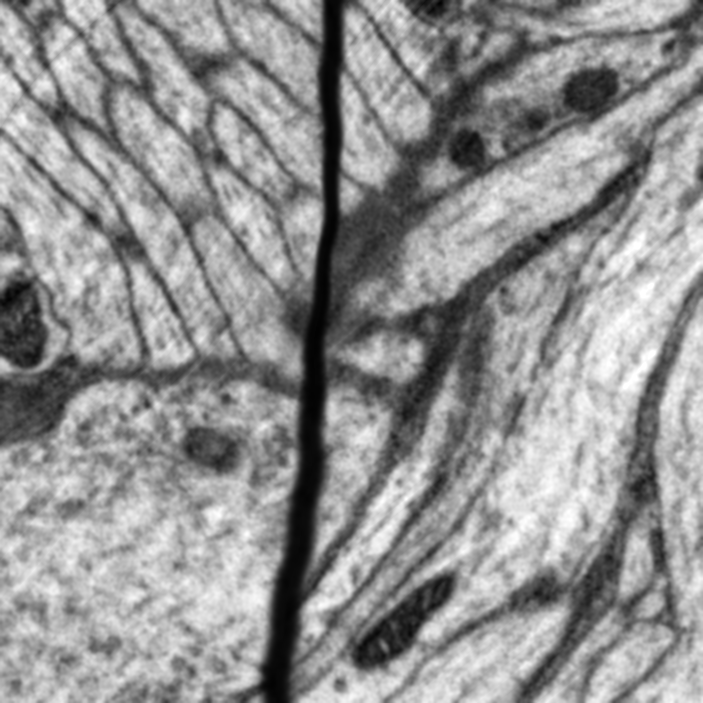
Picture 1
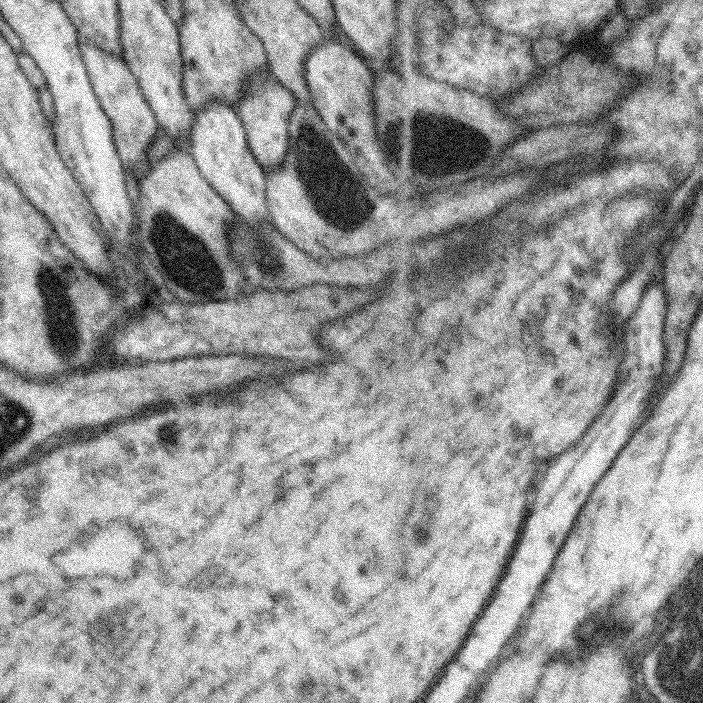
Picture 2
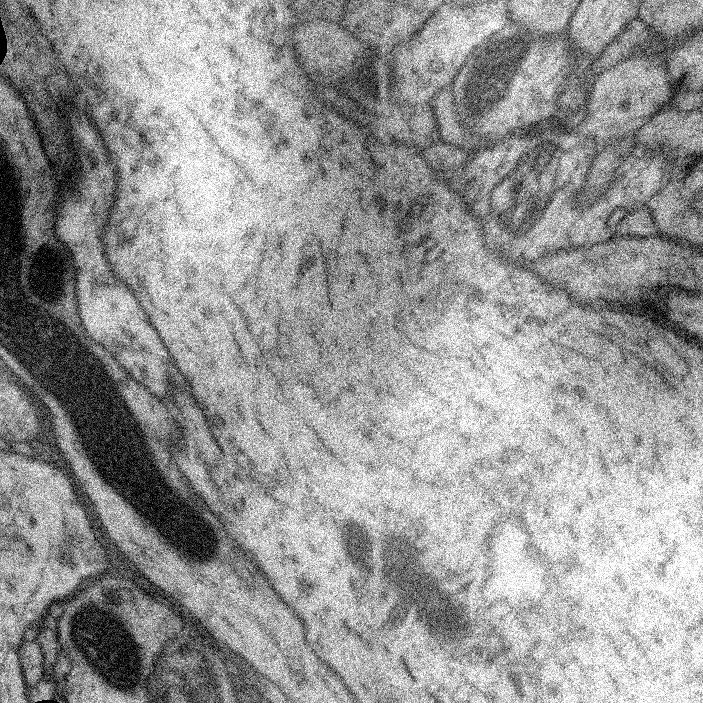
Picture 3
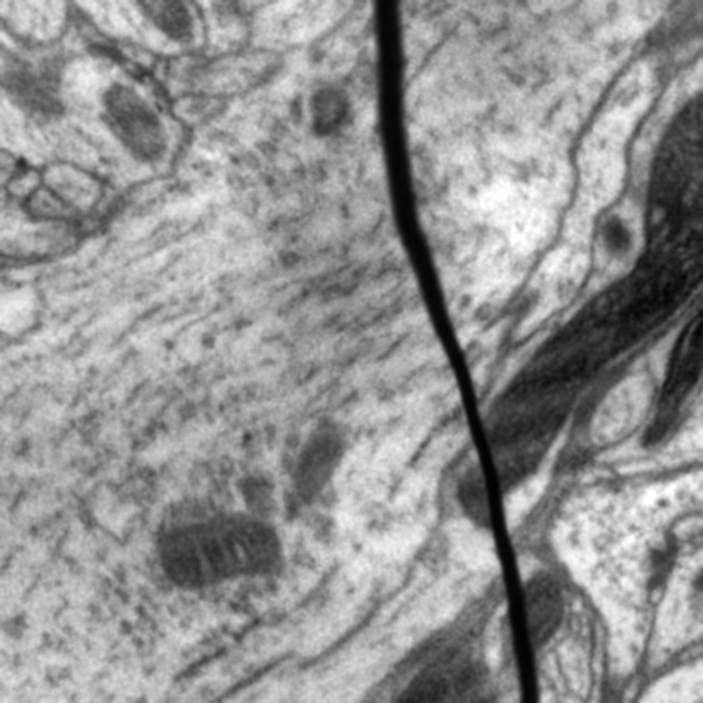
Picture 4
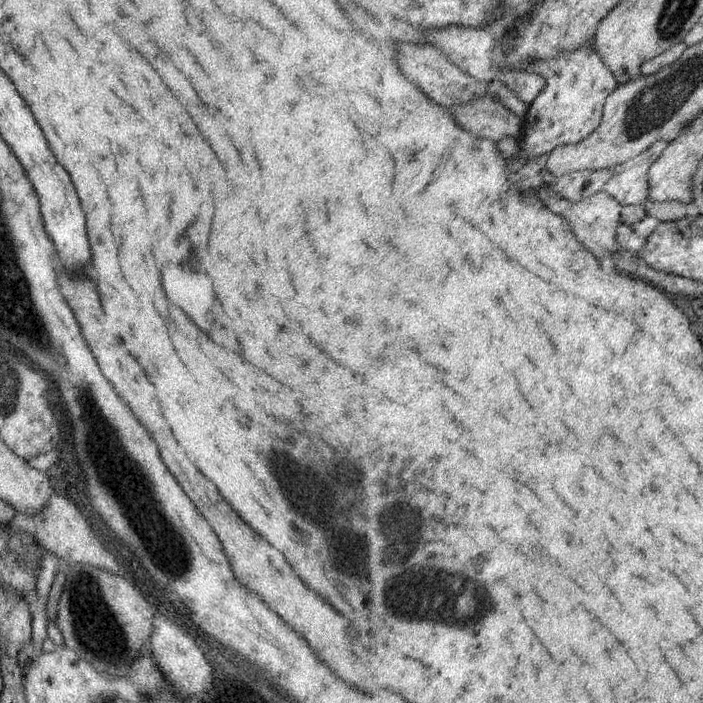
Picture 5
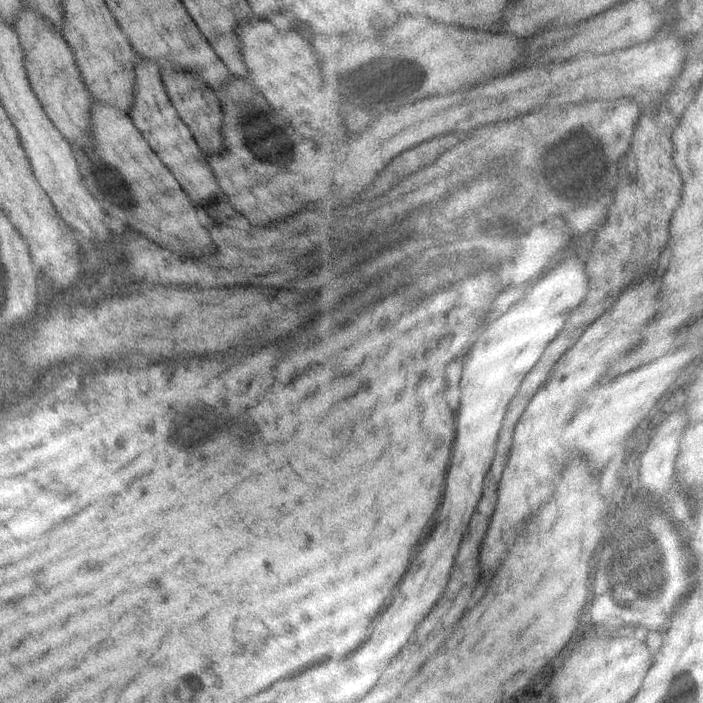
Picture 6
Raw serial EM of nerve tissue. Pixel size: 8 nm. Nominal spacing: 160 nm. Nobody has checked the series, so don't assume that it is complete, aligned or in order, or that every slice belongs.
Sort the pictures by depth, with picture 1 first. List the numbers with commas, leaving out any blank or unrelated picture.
1, 6, 2, 3, 4, 5

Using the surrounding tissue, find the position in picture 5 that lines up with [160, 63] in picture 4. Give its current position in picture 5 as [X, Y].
[507, 104]

